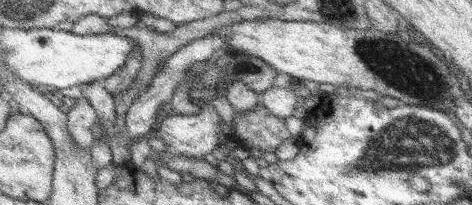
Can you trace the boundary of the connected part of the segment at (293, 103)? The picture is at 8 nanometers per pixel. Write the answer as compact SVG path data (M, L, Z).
M298 82L291 83L289 88L272 87L266 92L259 92L259 103L267 108L267 112L271 112L273 116L279 118L293 117L296 110L298 95Z

